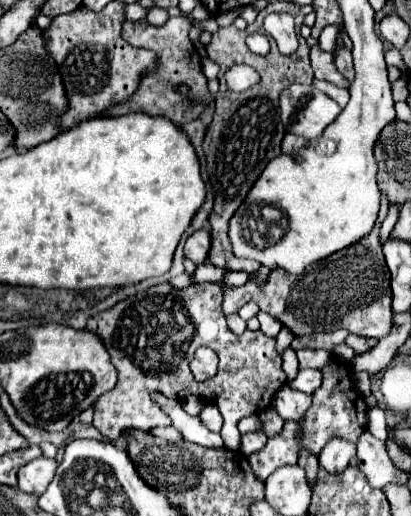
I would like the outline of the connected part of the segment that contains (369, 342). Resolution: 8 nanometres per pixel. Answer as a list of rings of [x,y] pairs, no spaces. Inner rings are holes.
[[[349,334],[349,338],[345,342],[355,350],[355,354],[363,354],[377,344],[375,338],[363,338],[363,336],[353,336],[353,334]]]

